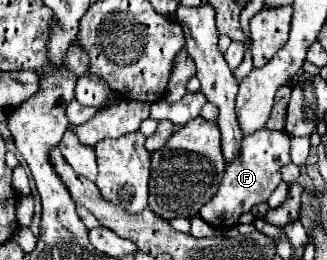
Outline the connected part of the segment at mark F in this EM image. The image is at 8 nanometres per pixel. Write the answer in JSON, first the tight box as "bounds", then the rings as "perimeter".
{"bounds":[200,129,290,229],"perimeter":[[[260,129],[242,139],[240,155],[226,165],[226,173],[218,193],[200,209],[200,217],[220,229],[230,229],[236,225],[236,219],[250,211],[256,203],[268,201],[274,189],[282,183],[282,167],[288,165],[290,159],[290,137],[284,131]]]}

